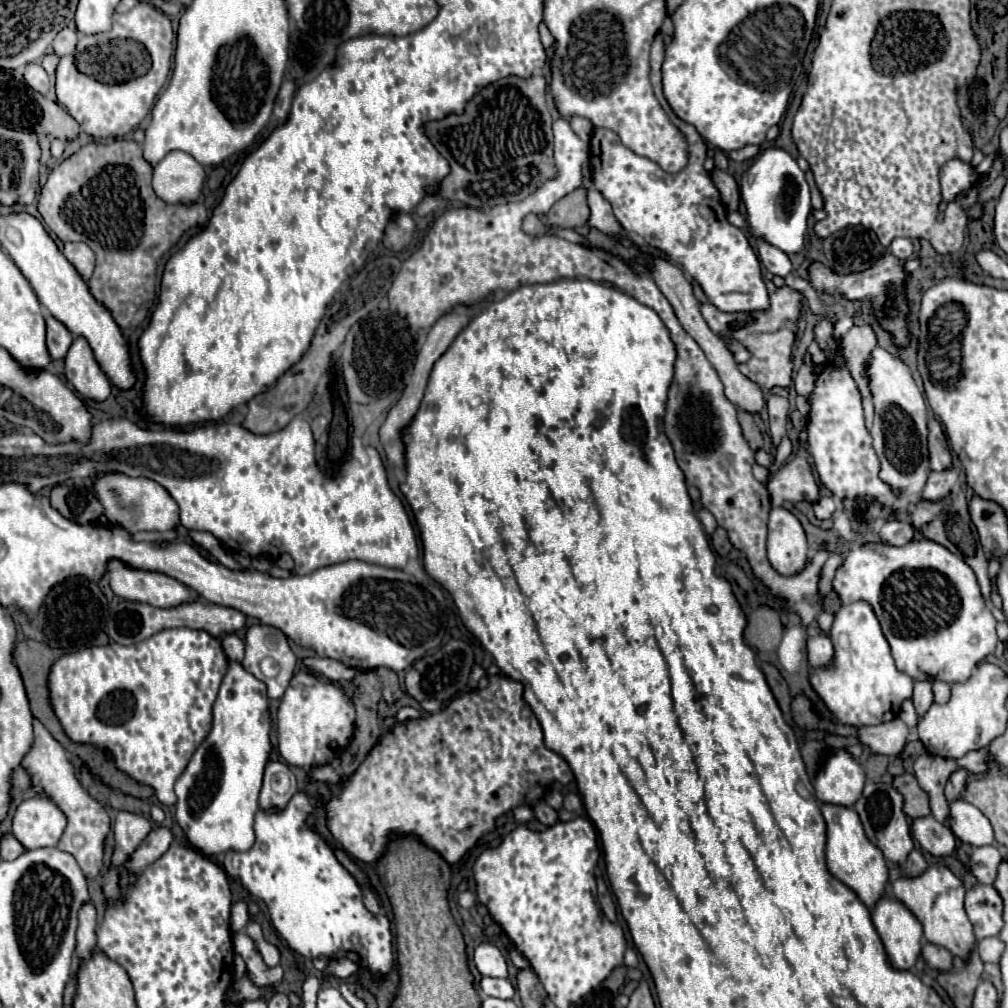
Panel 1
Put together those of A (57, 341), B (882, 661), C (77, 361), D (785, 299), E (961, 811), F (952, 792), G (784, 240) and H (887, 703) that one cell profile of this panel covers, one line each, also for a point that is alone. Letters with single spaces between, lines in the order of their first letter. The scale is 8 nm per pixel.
A
B H
C
D
E
F
G

